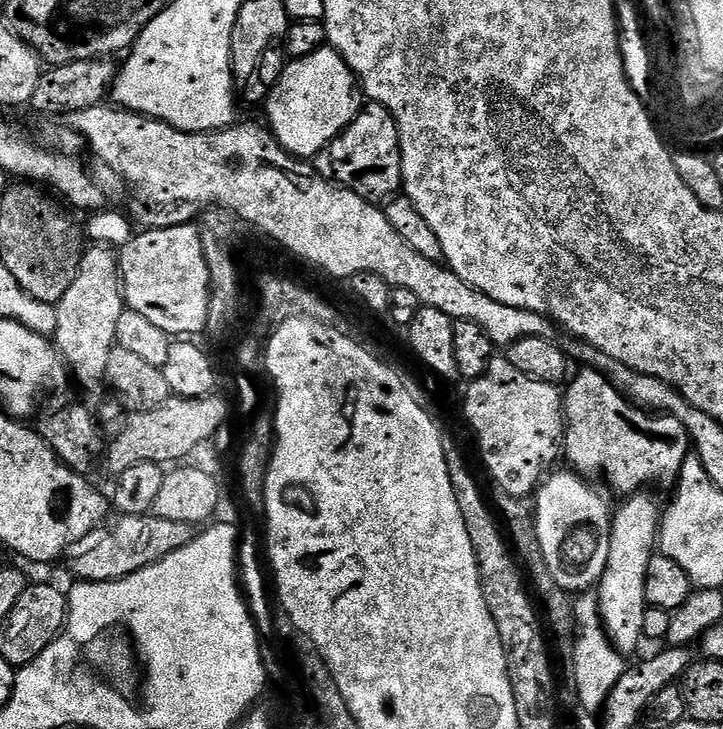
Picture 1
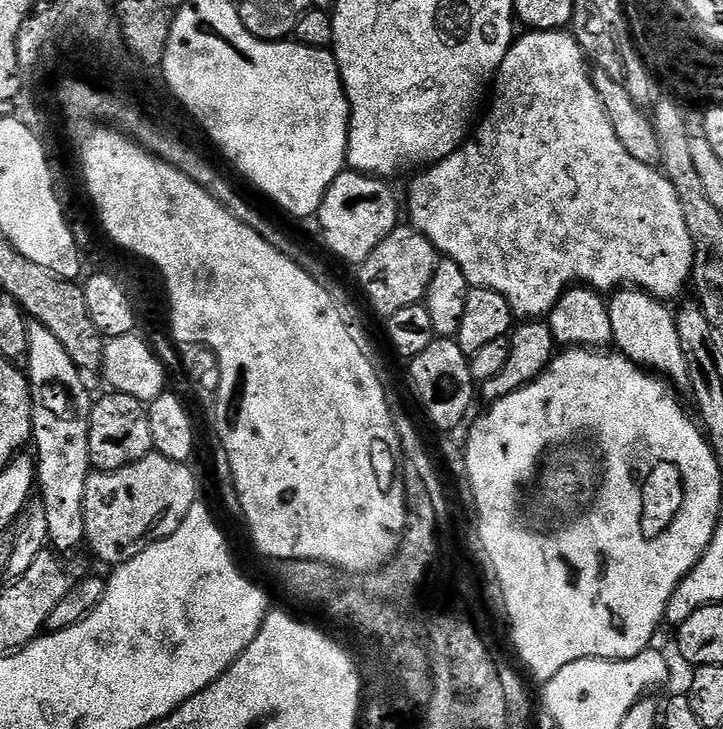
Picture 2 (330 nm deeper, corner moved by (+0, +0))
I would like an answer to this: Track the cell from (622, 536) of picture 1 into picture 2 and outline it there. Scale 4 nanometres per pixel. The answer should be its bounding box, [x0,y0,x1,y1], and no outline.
[608,286,688,385]

